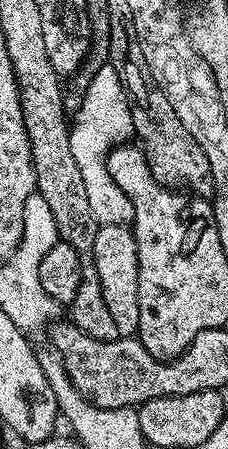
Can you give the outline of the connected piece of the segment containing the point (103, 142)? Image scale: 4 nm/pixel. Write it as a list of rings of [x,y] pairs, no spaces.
[[[95,83],[89,87],[80,109],[74,114],[68,134],[70,151],[74,151],[78,171],[82,171],[82,183],[92,185],[92,193],[96,193],[96,199],[108,201],[108,207],[112,207],[112,217],[118,219],[118,225],[128,225],[132,219],[132,200],[118,187],[118,183],[114,183],[107,160],[113,147],[127,142],[133,136],[130,111],[112,113],[112,89],[100,87],[100,97],[96,97]]]

